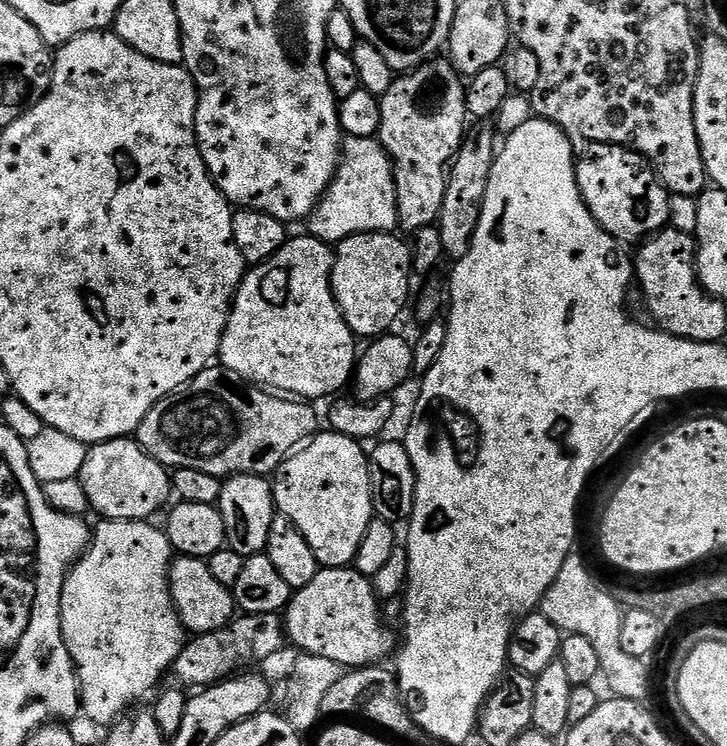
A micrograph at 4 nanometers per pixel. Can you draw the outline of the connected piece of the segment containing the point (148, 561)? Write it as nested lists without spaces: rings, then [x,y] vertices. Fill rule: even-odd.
[[[101,519],[99,523],[91,533],[88,549],[72,565],[64,583],[62,634],[76,664],[81,711],[85,718],[106,728],[119,721],[139,696],[146,695],[164,672],[166,676],[184,648],[186,633],[170,598],[168,568],[174,553],[167,531],[146,520]]]

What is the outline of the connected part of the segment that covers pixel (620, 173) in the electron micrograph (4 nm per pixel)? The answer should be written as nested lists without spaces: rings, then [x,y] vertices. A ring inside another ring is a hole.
[[[590,144],[581,152],[576,160],[578,190],[592,217],[615,240],[635,245],[669,227],[670,193],[640,153],[617,144]]]

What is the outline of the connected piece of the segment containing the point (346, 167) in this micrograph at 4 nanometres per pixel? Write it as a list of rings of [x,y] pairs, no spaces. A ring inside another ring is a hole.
[[[375,136],[370,138],[347,137],[340,149],[340,164],[336,167],[334,178],[330,186],[324,191],[324,196],[318,206],[312,211],[306,221],[307,235],[318,238],[326,245],[341,244],[346,238],[354,234],[367,232],[392,232],[397,227],[396,223],[396,183],[392,173],[392,159],[388,151]]]

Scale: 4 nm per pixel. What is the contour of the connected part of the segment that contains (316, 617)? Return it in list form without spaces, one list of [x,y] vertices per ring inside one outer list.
[[[355,567],[321,568],[308,585],[293,591],[286,609],[286,636],[301,653],[330,658],[346,670],[376,666],[388,655],[389,659],[398,644],[391,630],[384,628],[380,607],[371,579]]]

